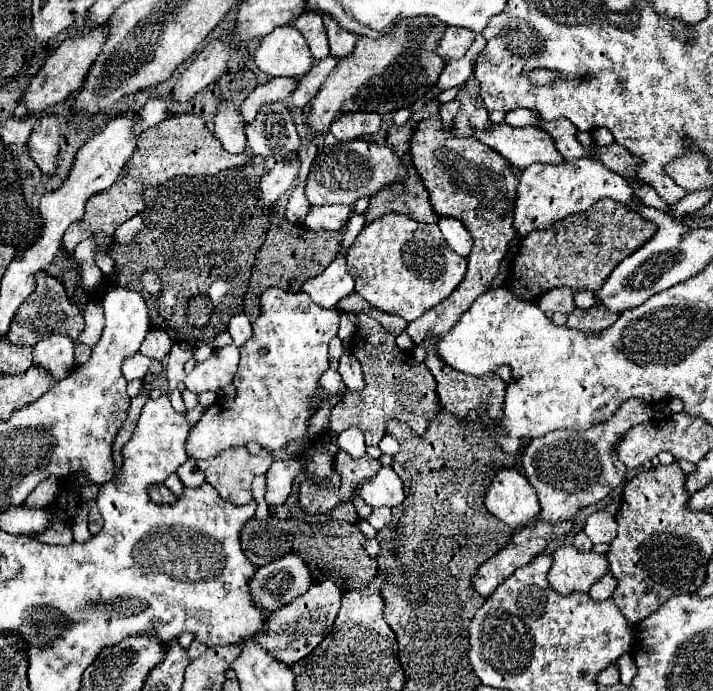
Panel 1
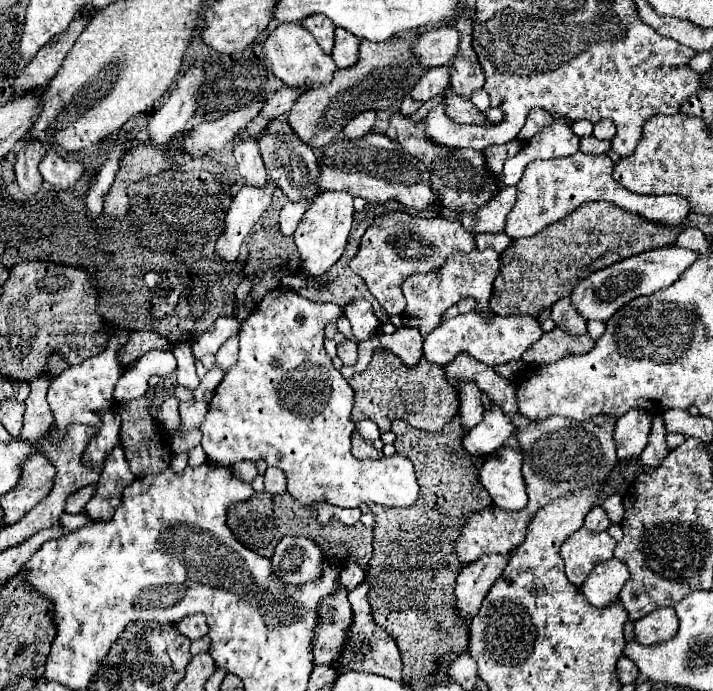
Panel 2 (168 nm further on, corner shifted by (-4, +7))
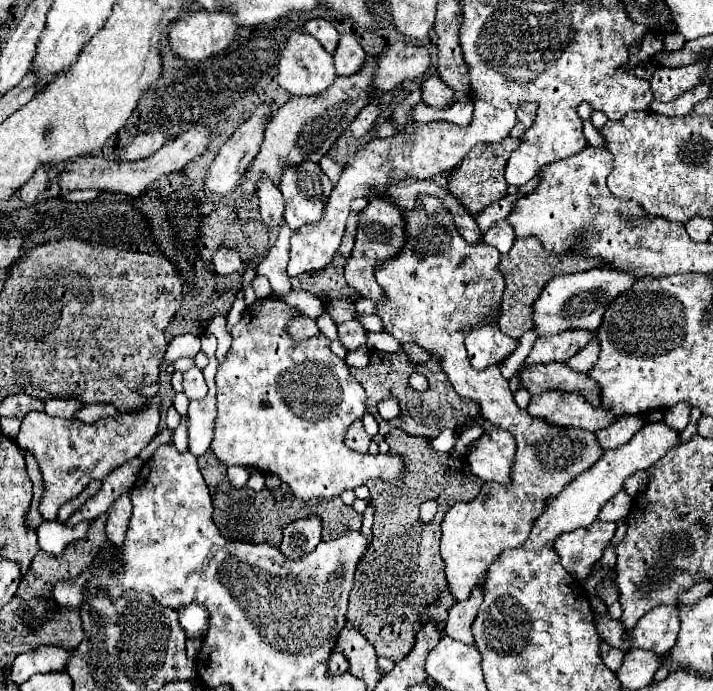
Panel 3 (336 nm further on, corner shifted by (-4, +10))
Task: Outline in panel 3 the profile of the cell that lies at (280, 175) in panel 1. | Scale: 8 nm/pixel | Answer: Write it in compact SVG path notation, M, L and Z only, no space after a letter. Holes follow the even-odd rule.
M220 247L214 255L212 255L212 265L216 273L234 273L240 269L240 255L236 249L228 249L228 247Z

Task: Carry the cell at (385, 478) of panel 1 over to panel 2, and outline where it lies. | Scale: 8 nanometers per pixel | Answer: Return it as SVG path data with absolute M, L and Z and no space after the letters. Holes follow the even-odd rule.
M284 286L266 292L240 328L238 362L218 384L208 414L200 426L204 434L202 448L206 456L220 466L232 466L242 460L264 460L268 466L282 468L288 480L288 494L302 506L324 502L340 508L358 508L360 504L372 502L382 506L410 506L418 498L418 482L408 458L392 454L380 460L356 460L352 456L350 434L356 426L352 422L354 388L334 368L324 350L324 326L336 322L340 312L342 308L336 304L310 302Z

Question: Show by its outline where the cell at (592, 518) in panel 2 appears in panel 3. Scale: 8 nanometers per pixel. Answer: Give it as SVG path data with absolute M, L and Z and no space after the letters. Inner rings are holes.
M620 491L620 493L616 493L616 497L612 497L612 499L600 509L598 521L612 521L612 523L624 521L624 517L626 517L628 511L630 511L630 505L632 505L630 495L628 495L626 491Z

